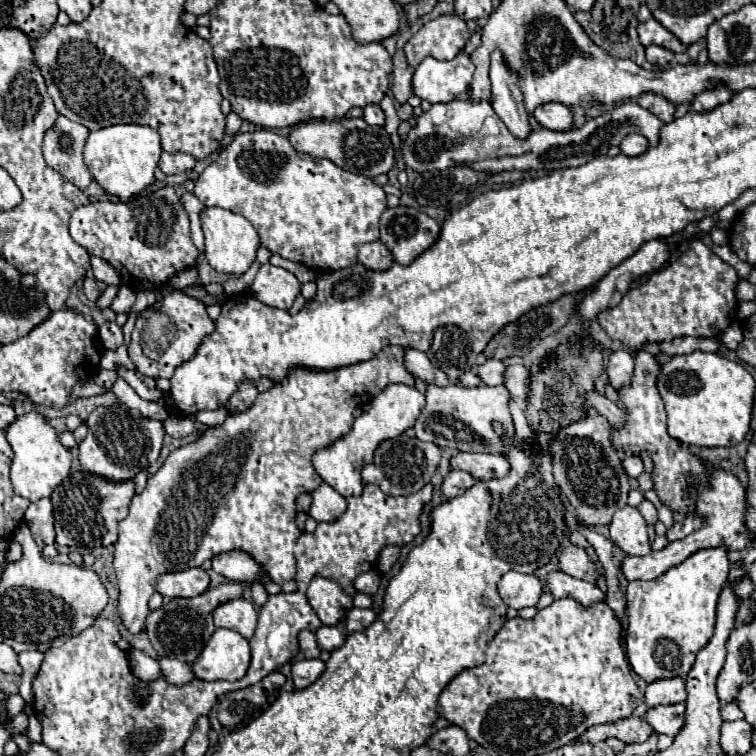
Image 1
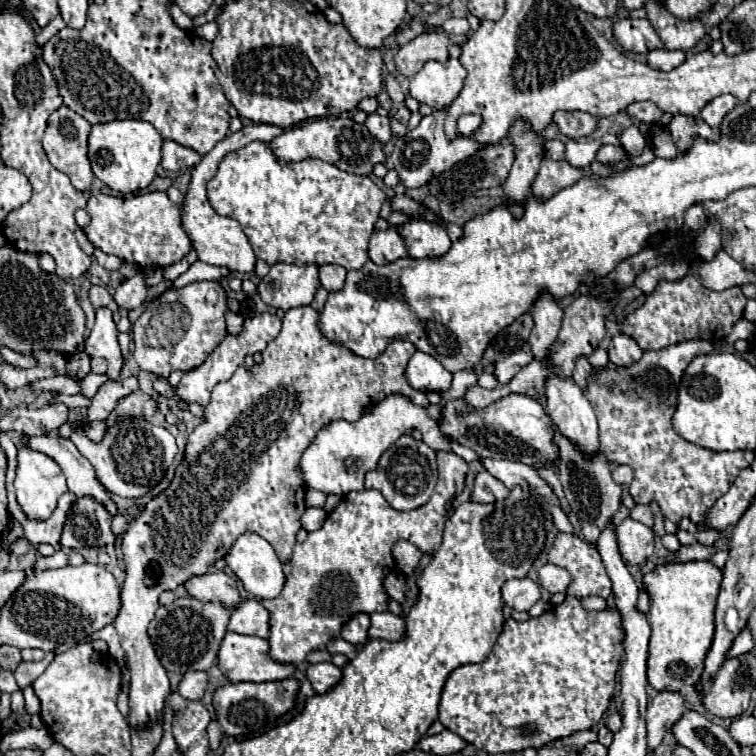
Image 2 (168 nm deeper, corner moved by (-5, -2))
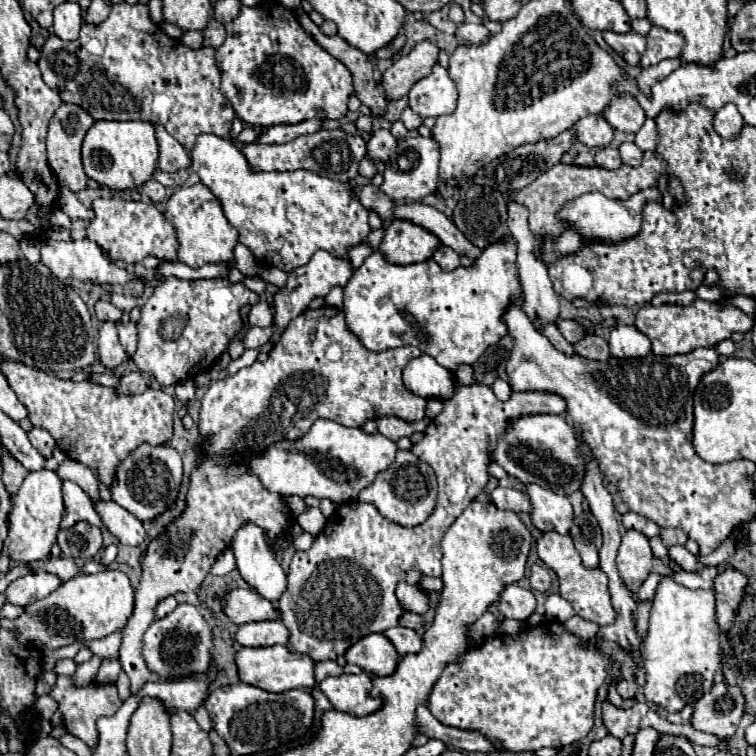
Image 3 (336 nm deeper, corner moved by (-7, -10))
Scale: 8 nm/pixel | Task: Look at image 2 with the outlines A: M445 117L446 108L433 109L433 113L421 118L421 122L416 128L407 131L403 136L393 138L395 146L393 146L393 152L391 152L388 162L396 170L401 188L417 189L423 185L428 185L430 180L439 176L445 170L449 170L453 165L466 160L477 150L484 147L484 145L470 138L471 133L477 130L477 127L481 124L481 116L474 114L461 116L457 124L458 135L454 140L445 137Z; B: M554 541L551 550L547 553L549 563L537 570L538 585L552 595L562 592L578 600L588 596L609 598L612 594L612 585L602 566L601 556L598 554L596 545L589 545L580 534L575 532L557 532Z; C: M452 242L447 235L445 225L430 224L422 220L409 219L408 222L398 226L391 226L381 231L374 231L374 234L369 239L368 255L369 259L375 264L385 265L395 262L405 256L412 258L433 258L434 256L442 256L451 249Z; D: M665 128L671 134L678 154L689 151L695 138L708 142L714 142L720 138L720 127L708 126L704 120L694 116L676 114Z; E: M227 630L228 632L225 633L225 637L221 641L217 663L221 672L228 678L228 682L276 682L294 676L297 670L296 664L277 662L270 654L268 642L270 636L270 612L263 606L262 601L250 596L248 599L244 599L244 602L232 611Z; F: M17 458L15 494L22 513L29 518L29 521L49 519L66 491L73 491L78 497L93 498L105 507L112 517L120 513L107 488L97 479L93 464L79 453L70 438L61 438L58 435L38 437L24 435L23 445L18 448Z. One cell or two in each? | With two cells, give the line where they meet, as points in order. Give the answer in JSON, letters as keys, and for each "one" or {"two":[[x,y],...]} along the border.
{"A":"one","B":{"two":[[549,563],[558,565],[569,574],[570,581],[564,592]]},"C":{"two":[[398,226],[397,229],[402,236],[408,254]]},"D":"one","E":{"two":[[228,631],[249,635],[255,634],[267,639]]},"F":{"two":[[22,446],[25,445],[48,455],[60,467],[68,490]]}}

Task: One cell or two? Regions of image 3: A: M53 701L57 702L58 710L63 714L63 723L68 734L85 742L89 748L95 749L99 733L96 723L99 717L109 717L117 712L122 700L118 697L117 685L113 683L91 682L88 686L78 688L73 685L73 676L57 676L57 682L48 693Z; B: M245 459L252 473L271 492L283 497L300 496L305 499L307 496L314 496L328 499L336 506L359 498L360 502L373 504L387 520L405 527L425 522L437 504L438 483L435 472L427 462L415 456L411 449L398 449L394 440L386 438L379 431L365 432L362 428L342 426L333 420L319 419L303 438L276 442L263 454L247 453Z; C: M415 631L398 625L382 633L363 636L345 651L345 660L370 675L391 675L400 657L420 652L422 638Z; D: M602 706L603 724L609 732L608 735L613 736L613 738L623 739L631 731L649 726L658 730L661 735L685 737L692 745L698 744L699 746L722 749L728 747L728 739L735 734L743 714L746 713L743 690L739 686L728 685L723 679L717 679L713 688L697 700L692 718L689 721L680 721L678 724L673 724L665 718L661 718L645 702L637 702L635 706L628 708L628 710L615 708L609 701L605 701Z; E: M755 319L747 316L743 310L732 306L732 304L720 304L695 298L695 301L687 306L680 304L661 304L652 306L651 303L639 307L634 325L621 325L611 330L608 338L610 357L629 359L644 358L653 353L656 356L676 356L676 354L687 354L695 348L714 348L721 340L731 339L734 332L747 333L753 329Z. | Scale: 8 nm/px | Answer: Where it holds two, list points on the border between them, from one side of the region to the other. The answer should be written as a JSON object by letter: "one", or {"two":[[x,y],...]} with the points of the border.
{"A":"one","B":{"two":[[397,448],[394,459],[359,493],[359,497]]},"C":{"two":[[382,632],[390,641],[399,657]]},"D":{"two":[[688,722],[700,731],[727,739]]},"E":{"two":[[634,324],[650,342],[650,350],[652,352]]}}

